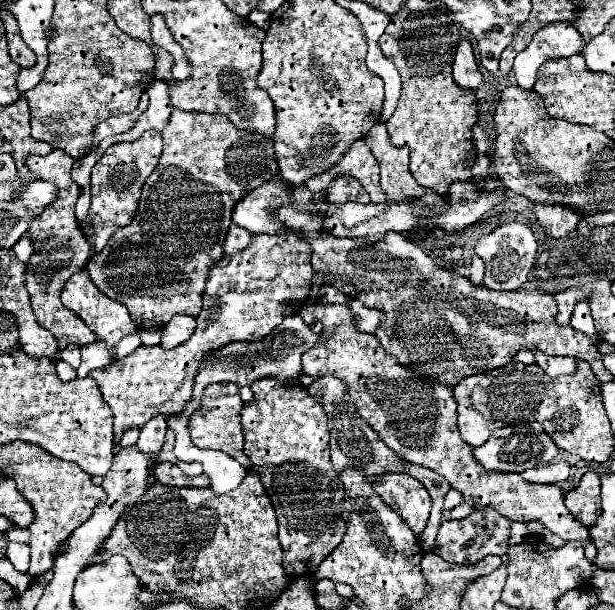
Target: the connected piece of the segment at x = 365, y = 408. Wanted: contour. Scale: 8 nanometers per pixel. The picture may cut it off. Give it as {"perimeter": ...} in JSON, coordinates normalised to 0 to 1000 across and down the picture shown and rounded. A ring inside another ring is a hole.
{"perimeter":[[[517,500],[494,510],[507,513],[507,526],[527,533],[524,543],[530,552],[530,559],[520,559],[491,582],[494,611],[504,618],[543,615],[556,621],[566,631],[566,644],[585,684],[605,697],[644,746],[725,782],[732,798],[751,808],[754,821],[771,821],[771,834],[780,838],[797,828],[829,854],[878,854],[917,887],[950,887],[953,913],[959,920],[969,916],[969,897],[956,887],[953,864],[920,834],[917,805],[907,795],[855,792],[846,775],[793,775],[774,759],[767,733],[745,713],[741,657],[732,634],[683,621],[670,605],[650,598],[621,572],[608,549],[579,539],[579,526],[563,500]]]}

